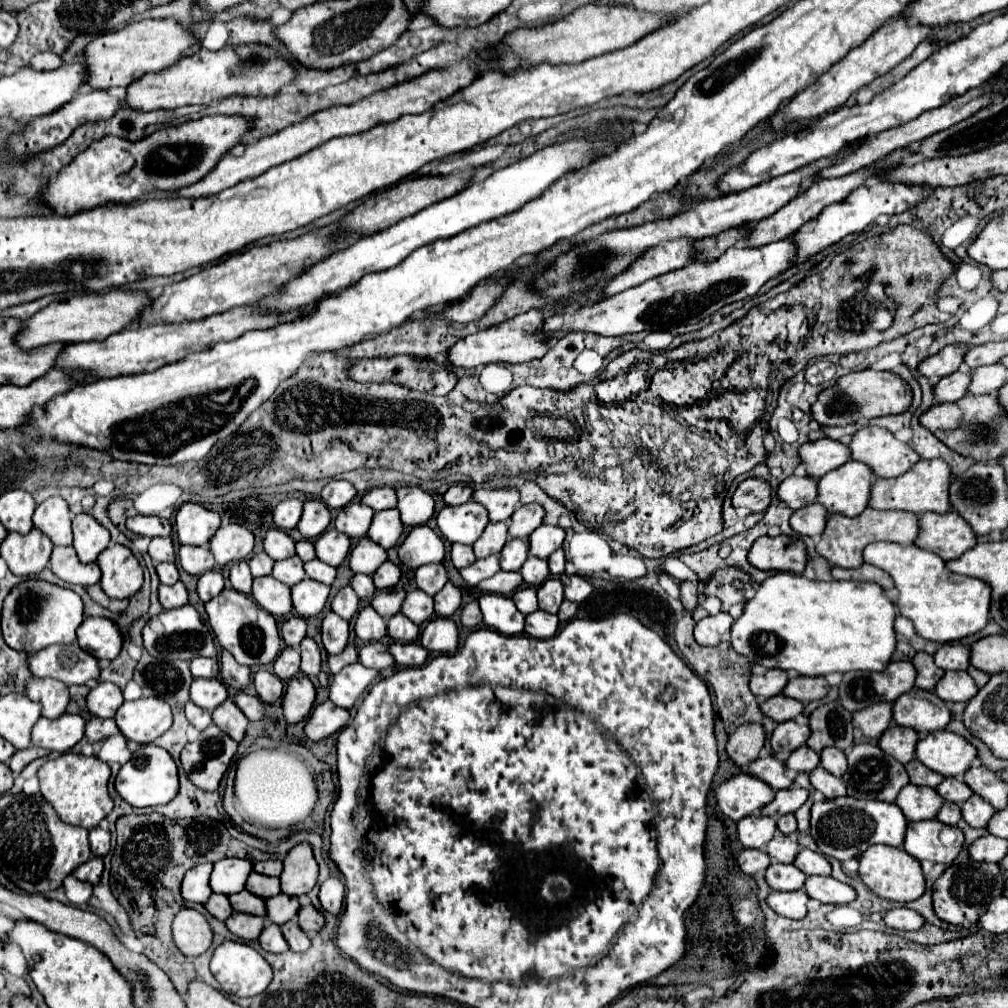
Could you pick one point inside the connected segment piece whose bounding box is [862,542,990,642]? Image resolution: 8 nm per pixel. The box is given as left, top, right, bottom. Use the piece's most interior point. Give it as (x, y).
(943, 606)

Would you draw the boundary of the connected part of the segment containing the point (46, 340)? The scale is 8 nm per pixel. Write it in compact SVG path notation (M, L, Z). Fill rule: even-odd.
M110 290L106 294L72 296L70 300L64 300L64 302L52 302L50 306L42 308L32 318L22 322L22 328L16 334L16 342L22 348L30 350L30 348L52 344L52 342L68 344L68 342L86 342L86 340L106 340L110 334L120 332L124 326L136 320L146 304L150 304L150 298L144 292Z

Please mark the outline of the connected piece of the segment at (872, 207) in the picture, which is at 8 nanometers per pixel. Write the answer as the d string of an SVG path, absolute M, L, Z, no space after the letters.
M872 182L872 184L864 184L862 188L854 188L854 192L850 192L850 196L846 196L846 200L826 206L822 210L822 214L818 214L814 220L806 222L800 230L796 230L792 234L792 240L796 244L796 258L794 258L792 266L810 260L812 256L816 256L824 248L840 242L848 234L862 232L866 226L874 224L874 220L880 214L890 214L892 216L892 214L900 214L900 212L912 208L914 204L924 200L930 192L932 192L932 188L928 188L928 186L890 184L890 182Z

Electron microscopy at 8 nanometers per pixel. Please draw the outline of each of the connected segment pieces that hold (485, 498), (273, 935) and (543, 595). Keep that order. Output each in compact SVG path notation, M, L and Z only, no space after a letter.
M476 488L472 500L488 510L490 522L508 520L512 512L520 506L520 494L514 488L500 488L500 490Z
M266 922L262 934L258 936L258 942L266 952L286 952L288 950L288 944L280 932L280 926L272 922Z
M548 578L542 586L538 586L538 606L544 612L556 614L564 600L564 588L558 578Z

